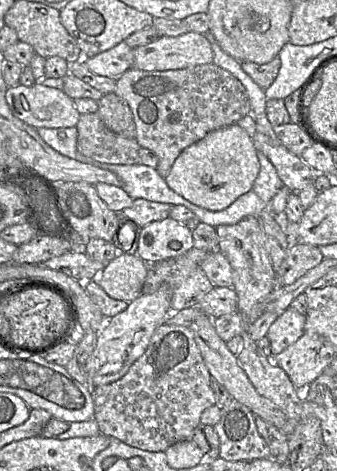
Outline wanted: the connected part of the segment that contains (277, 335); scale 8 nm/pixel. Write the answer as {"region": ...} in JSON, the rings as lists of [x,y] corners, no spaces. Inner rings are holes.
{"region":[[[292,308],[280,313],[267,332],[271,345],[271,357],[284,351],[304,335],[306,316]]]}

